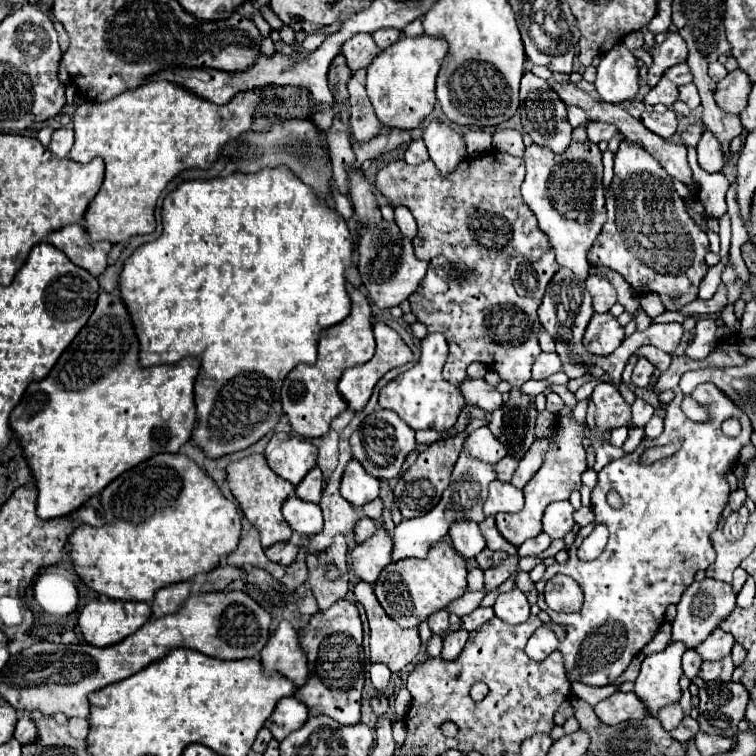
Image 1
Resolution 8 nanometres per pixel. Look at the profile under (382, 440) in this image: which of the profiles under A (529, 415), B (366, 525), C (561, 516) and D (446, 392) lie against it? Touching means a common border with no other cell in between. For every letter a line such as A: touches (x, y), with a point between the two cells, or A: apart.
A: apart
B: apart
C: apart
D: touches (399, 416)

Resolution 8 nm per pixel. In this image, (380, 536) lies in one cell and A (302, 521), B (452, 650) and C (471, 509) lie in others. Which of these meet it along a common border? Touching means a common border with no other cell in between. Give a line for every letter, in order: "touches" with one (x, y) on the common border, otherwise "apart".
A: apart
B: apart
C: touches (391, 551)

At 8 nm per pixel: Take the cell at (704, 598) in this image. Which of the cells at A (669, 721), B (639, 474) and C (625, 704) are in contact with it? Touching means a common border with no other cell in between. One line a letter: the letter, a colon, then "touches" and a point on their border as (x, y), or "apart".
A: apart
B: touches (684, 592)
C: apart

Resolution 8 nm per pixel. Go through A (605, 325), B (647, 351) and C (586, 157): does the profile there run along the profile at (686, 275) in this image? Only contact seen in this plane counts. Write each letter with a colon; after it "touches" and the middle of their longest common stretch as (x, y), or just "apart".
A: apart
B: apart
C: touches (596, 238)

